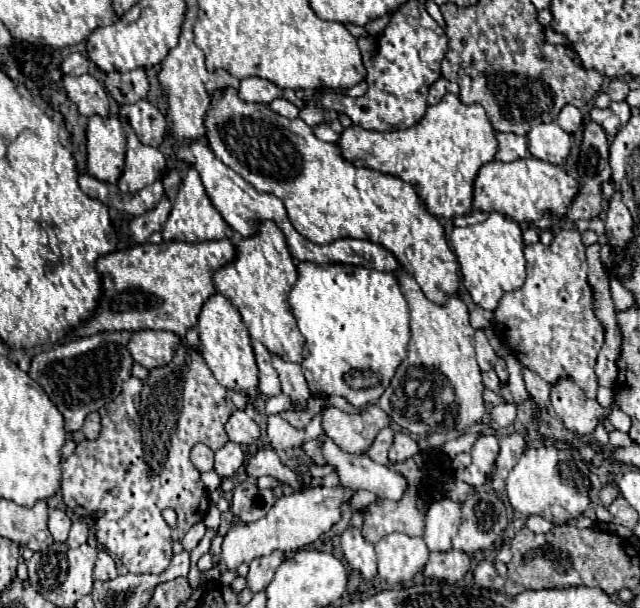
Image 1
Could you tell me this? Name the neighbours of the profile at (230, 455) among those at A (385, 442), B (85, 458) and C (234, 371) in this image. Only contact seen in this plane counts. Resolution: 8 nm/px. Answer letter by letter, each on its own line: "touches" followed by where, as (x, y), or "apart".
A: apart
B: touches (222, 446)
C: apart

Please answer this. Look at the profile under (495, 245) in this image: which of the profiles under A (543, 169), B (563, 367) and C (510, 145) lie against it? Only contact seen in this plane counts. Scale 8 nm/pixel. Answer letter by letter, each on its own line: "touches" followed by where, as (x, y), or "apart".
A: touches (505, 215)
B: touches (523, 281)
C: apart

